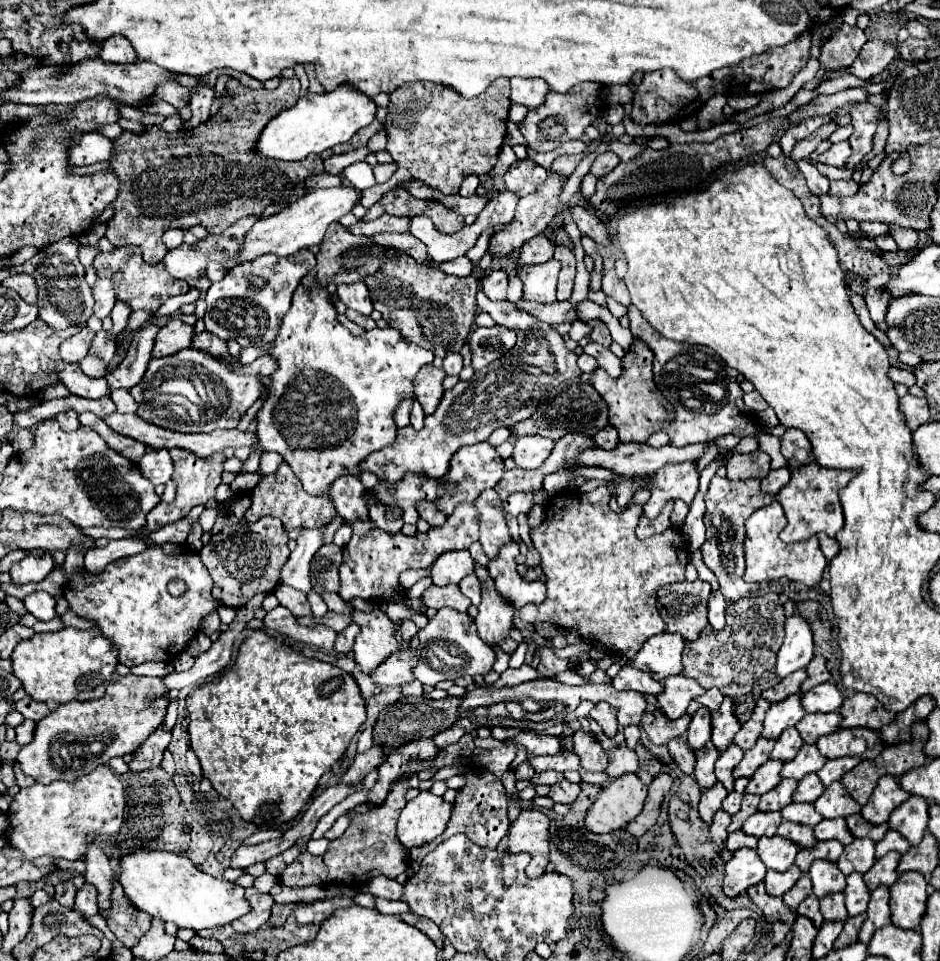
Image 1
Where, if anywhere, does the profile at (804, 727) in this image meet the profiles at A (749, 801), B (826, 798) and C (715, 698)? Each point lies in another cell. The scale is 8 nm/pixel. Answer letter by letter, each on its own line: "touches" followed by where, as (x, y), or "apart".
A: apart
B: apart
C: apart

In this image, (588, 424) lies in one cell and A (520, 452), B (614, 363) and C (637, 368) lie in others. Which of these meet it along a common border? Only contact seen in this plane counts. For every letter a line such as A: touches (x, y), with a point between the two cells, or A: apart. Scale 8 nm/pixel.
A: touches (536, 434)
B: apart
C: touches (603, 399)

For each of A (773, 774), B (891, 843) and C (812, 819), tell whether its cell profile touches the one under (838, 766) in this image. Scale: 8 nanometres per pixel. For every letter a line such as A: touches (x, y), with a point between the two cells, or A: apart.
A: apart
B: apart
C: apart

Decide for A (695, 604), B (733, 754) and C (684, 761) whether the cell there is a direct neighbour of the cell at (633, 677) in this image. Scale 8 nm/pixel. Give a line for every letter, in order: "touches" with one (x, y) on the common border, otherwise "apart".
A: apart
B: apart
C: apart

